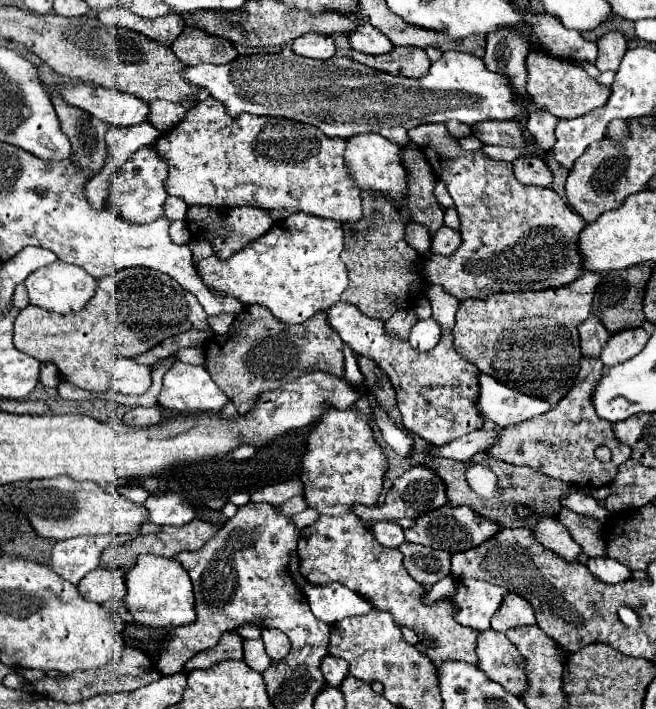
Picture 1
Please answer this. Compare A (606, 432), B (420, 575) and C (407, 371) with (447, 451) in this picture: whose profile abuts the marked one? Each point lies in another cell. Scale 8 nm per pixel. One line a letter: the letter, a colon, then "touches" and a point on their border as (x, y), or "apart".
A: touches (493, 441)
B: apart
C: touches (456, 438)

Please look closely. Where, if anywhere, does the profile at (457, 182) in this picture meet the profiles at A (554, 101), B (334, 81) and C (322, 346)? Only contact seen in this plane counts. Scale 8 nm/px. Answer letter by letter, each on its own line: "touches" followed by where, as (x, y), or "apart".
A: apart
B: touches (422, 123)
C: apart

